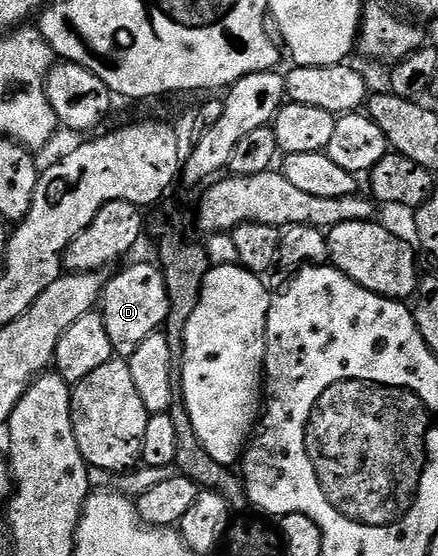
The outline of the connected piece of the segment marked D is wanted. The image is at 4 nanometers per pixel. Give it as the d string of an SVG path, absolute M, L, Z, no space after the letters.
M157 263L134 264L123 272L115 274L105 281L100 297L102 321L108 330L108 339L112 341L115 353L128 358L152 333L165 325L170 313L168 290L164 286L162 269Z

